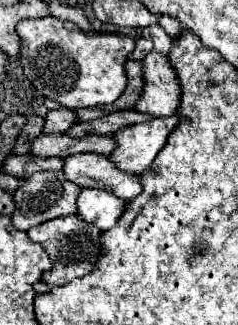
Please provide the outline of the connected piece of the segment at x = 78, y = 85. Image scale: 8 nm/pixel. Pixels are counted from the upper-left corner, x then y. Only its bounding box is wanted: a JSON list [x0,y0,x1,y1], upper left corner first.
[17,17,135,109]

